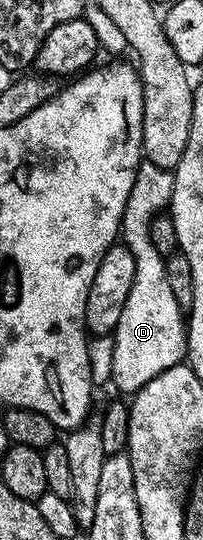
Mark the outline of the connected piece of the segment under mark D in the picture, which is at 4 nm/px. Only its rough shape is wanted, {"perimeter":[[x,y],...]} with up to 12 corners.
{"perimeter":[[135,170],[121,241],[133,288],[113,334],[110,384],[138,393],[184,364],[185,310],[151,224],[175,175]]}

